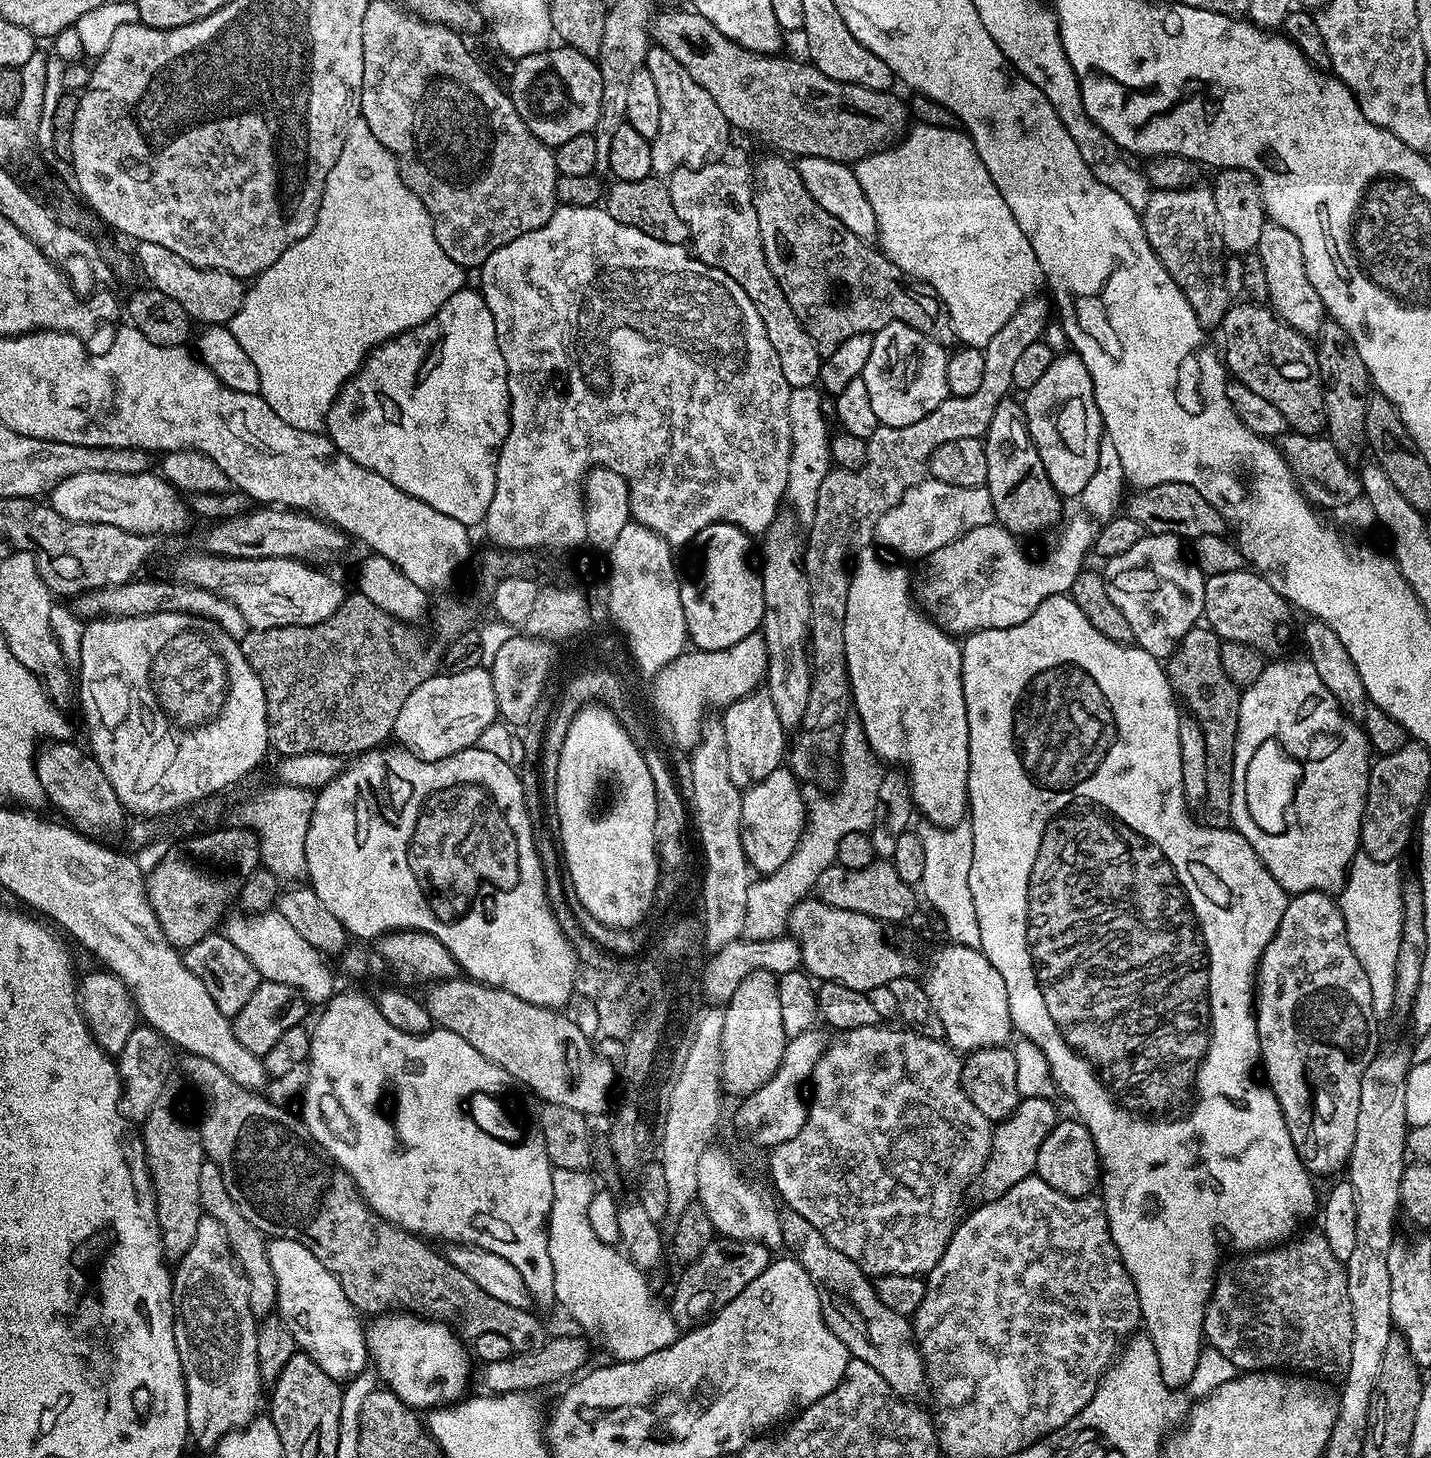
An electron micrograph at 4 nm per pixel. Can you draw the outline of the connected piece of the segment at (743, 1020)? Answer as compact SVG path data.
M754 970L742 978L738 990L723 1005L722 1074L723 1091L735 1098L754 1094L778 1070L789 1037L782 1030L782 1005L778 1002L778 977L766 970Z

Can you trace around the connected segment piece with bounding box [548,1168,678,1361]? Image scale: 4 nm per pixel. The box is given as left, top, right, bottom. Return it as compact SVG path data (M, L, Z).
M557 1168L552 1173L552 1185L554 1186L554 1194L552 1195L552 1209L548 1215L548 1249L550 1250L550 1262L554 1268L554 1290L556 1291L555 1303L561 1304L582 1327L585 1328L583 1331L597 1332L598 1335L604 1339L604 1344L613 1352L617 1361L621 1360L637 1360L638 1358L646 1358L646 1354L654 1354L654 1350L662 1350L666 1346L670 1346L676 1341L678 1335L678 1329L674 1318L672 1317L671 1311L667 1307L664 1308L659 1304L658 1301L652 1297L652 1290L648 1286L647 1282L644 1281L646 1276L645 1269L639 1268L633 1260L628 1259L627 1255L619 1247L604 1244L598 1238L598 1234L594 1234L594 1226L590 1226L590 1218L588 1217L588 1207L592 1201L592 1196L597 1192L597 1185L592 1185L592 1180L587 1176L584 1170L574 1171L570 1169Z

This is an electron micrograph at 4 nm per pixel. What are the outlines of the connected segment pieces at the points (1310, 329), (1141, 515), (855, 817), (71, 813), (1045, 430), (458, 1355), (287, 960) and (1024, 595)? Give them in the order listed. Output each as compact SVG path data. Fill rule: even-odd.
M1265 223L1262 238L1258 238L1255 255L1262 258L1262 266L1266 266L1266 286L1268 287L1267 303L1277 316L1307 338L1319 333L1326 319L1324 303L1318 298L1318 290L1310 284L1306 266L1302 256L1302 242L1286 230L1286 226Z
M1166 482L1141 488L1131 494L1133 496L1129 495L1126 500L1126 514L1134 518L1134 522L1142 522L1145 533L1174 534L1191 542L1199 536L1218 536L1225 531L1226 522L1220 517L1218 510L1214 510L1214 506L1210 506L1210 502L1206 502L1206 498L1202 498L1202 494L1194 490L1194 486L1186 486L1182 482Z
M876 760L873 764L866 764L866 770L850 770L850 782L840 780L831 794L825 794L825 796L805 795L806 819L800 845L794 850L794 854L790 854L790 858L786 858L786 862L782 862L782 866L778 866L778 870L761 875L750 886L750 890L746 894L744 936L747 939L769 940L775 936L785 935L788 932L788 916L794 910L794 906L815 889L822 870L826 870L831 864L836 863L838 842L842 842L842 838L846 838L846 834L851 832L871 833L876 821L876 795L881 775L882 764L881 761Z
M48 742L36 753L36 773L44 791L47 803L61 808L67 819L79 831L85 834L100 834L125 823L126 810L114 794L114 786L110 786L110 778L102 774L102 766L98 766L91 751L82 749L76 742Z
M1075 354L1057 355L1050 362L1046 374L1042 374L1034 387L1023 393L1022 403L1028 433L1036 443L1046 474L1050 474L1050 482L1054 482L1061 498L1078 498L1098 467L1102 439L1100 411L1094 398L1092 379L1082 358Z
M393 1310L377 1315L373 1320L376 1321L366 1328L371 1367L383 1387L394 1393L406 1407L421 1410L452 1404L467 1390L470 1352L447 1324L407 1310Z
M237 910L233 916L225 915L222 920L222 934L250 962L254 962L254 970L258 970L261 981L269 980L270 982L282 982L288 986L294 986L304 995L309 1005L320 1006L332 999L337 991L338 985L332 977L332 968L327 964L325 957L282 914L275 910L267 912L253 912L251 914Z
M1079 515L1080 516L1072 516L1069 520L1067 517L1067 519L1059 525L1058 531L1055 533L1057 536L1053 538L1052 545L1049 546L1048 557L1046 557L1045 560L1039 560L1038 557L1031 556L1031 554L1020 545L1020 543L1022 543L1021 537L1017 535L1017 533L1011 532L1010 529L1003 528L999 522L993 522L984 526L974 526L973 529L966 530L966 532L957 537L956 540L950 542L949 545L934 550L934 552L930 553L923 561L924 573L921 574L920 580L918 576L918 583L914 588L915 599L918 601L920 607L949 634L961 634L960 632L964 632L963 634L971 634L981 632L987 628L1013 628L1022 622L1026 622L1026 618L1030 618L1030 614L1034 614L1034 610L1038 610L1038 606L1042 606L1042 602L1046 602L1054 596L1063 596L1071 593L1072 587L1074 586L1074 578L1078 578L1078 574L1085 571L1086 564L1084 564L1084 559L1087 558L1088 552L1090 556L1090 553L1093 551L1096 543L1098 524L1097 521L1089 518L1087 515Z

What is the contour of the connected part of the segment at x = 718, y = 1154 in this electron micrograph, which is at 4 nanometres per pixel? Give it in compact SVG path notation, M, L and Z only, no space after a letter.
M709 1146L702 1154L702 1159L698 1162L698 1194L696 1199L704 1207L706 1214L710 1214L713 1233L730 1240L753 1240L766 1245L769 1250L784 1248L782 1226L780 1225L781 1213L776 1212L775 1206L740 1173L740 1168L732 1161L730 1153L723 1152L716 1146Z

